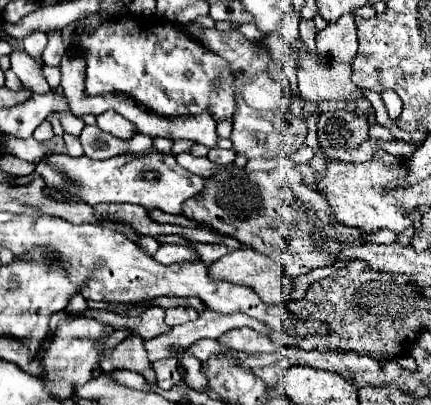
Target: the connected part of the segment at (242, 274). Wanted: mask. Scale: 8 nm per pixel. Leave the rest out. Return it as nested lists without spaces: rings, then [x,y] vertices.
[[[240,248],[240,250],[228,252],[220,260],[212,262],[210,264],[210,278],[212,280],[226,280],[232,284],[252,288],[260,296],[260,300],[266,304],[284,304],[290,300],[290,292],[294,290],[292,280],[280,272],[280,266],[276,264],[276,260],[272,260],[270,256],[266,256],[254,248]]]

